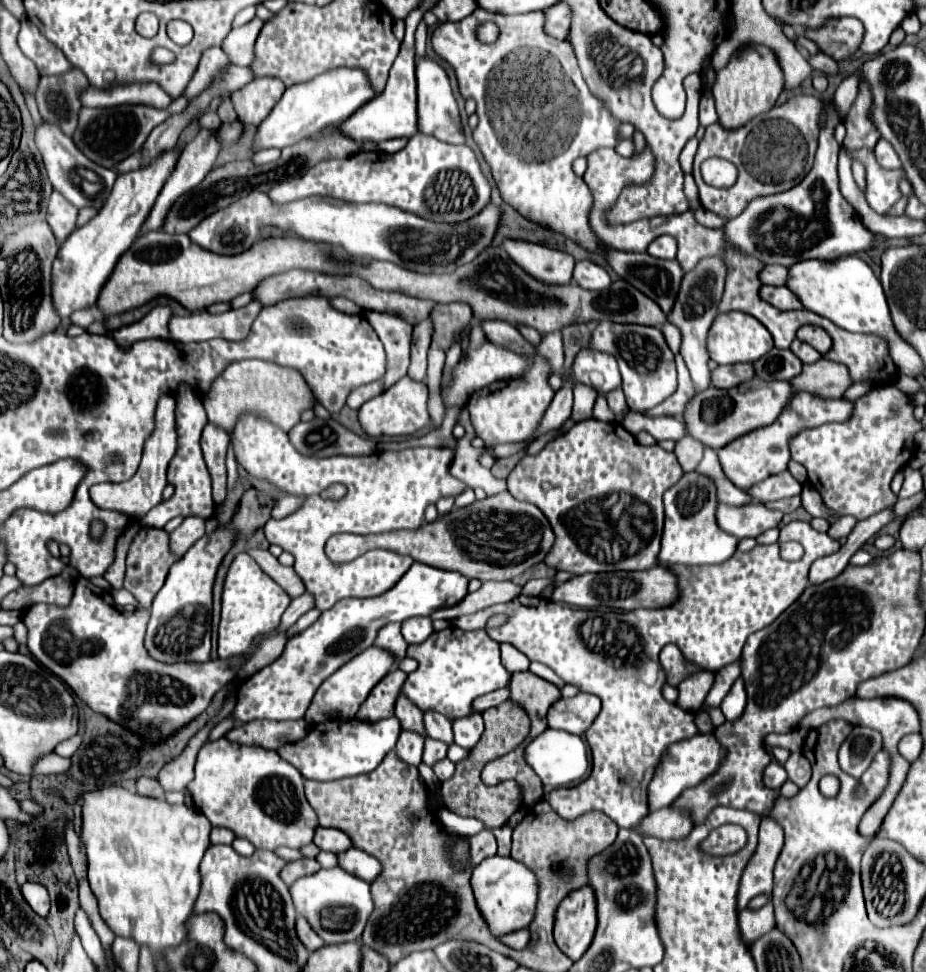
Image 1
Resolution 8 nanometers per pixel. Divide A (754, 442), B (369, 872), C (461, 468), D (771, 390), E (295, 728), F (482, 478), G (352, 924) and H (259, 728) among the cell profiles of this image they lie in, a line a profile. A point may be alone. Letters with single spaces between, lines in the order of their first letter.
A
B
C F
D
E H
G

